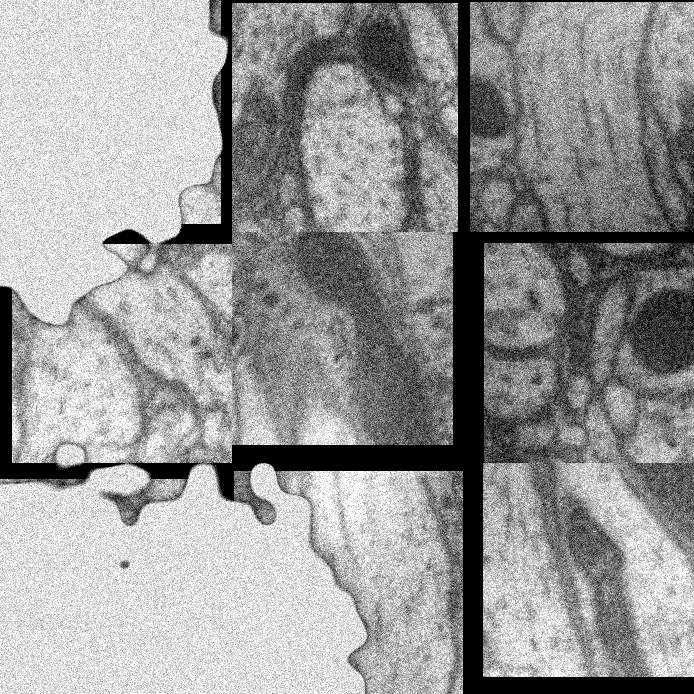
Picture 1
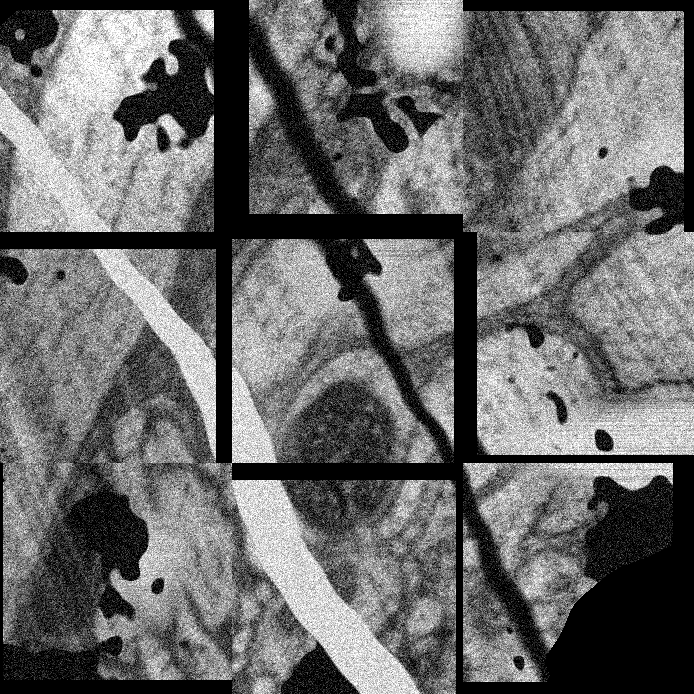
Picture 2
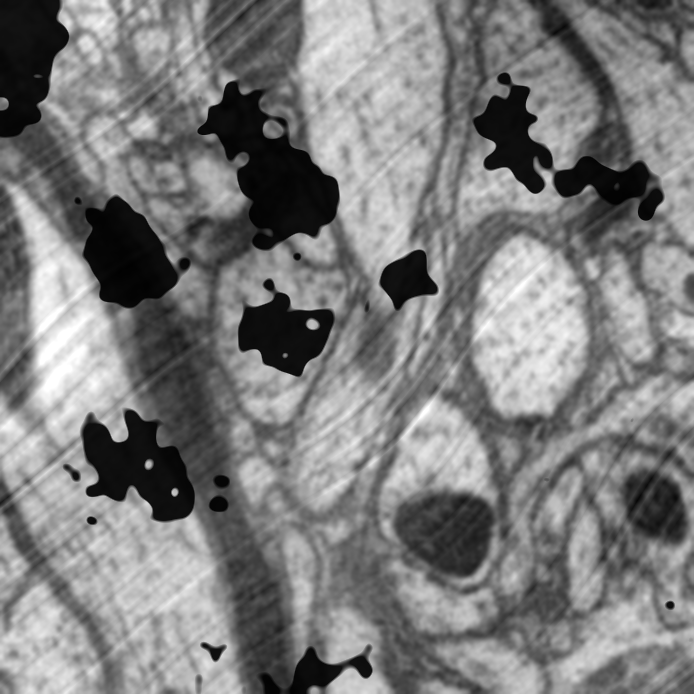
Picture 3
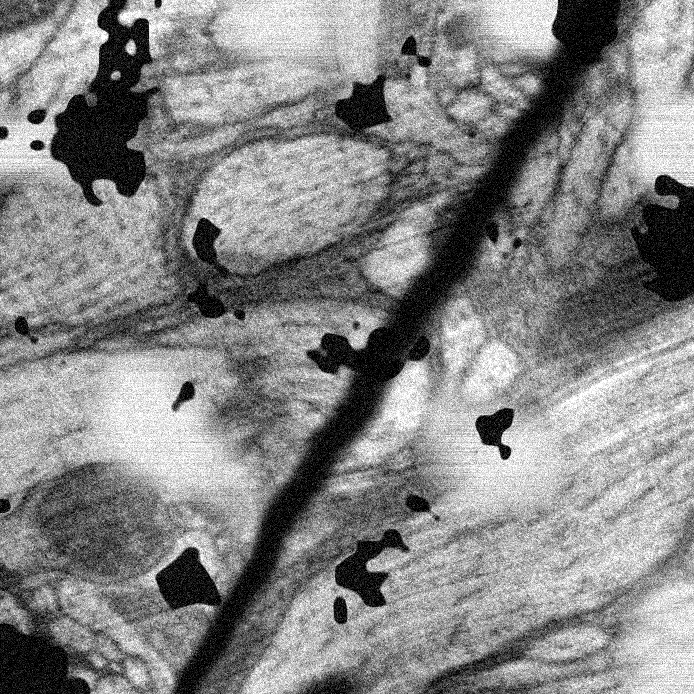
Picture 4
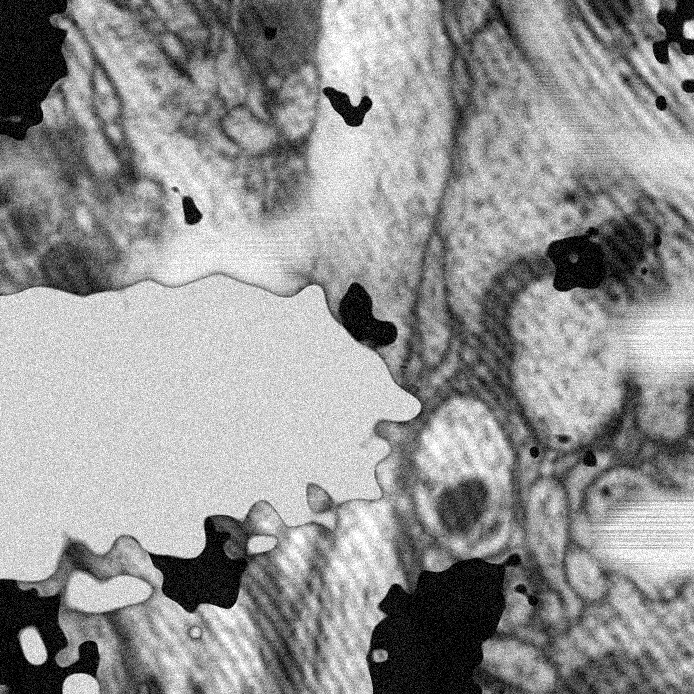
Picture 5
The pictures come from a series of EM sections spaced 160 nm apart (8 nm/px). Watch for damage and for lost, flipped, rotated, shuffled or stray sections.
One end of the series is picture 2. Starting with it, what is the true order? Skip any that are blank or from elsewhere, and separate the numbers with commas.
2, 4, 3, 5, 1

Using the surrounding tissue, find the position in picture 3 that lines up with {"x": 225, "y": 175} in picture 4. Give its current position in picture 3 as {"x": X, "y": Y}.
{"x": 546, "y": 255}

